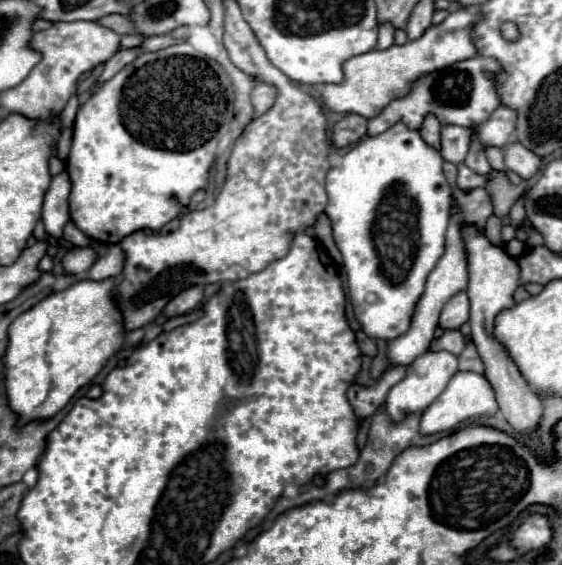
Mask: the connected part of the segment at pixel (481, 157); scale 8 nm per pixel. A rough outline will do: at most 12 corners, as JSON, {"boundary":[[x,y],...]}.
{"boundary":[[473,139],[465,165],[479,175],[491,171],[483,147]]}

